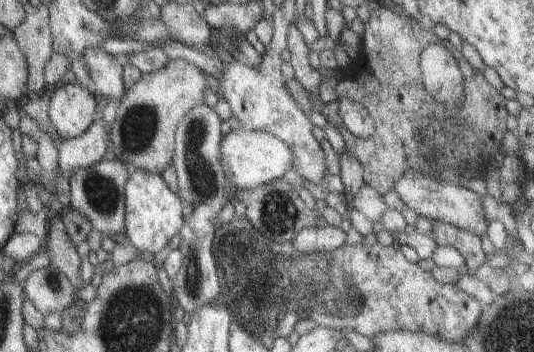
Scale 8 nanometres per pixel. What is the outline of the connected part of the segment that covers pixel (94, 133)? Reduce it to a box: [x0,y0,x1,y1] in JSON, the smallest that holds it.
[57,118,108,179]

